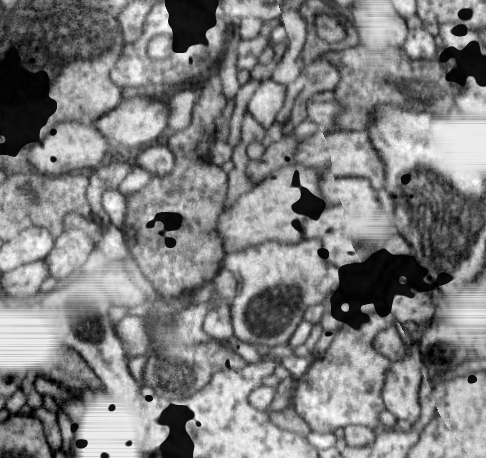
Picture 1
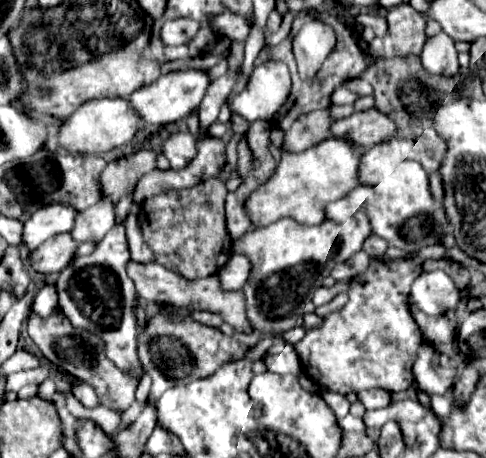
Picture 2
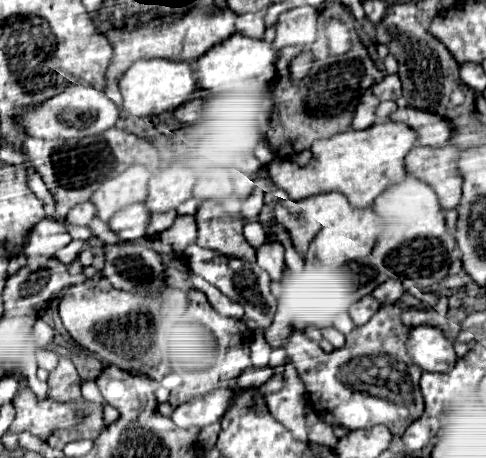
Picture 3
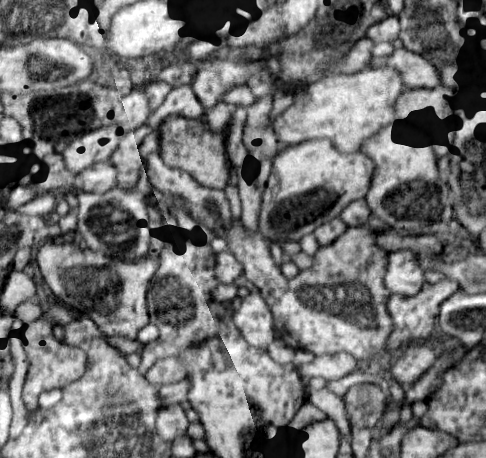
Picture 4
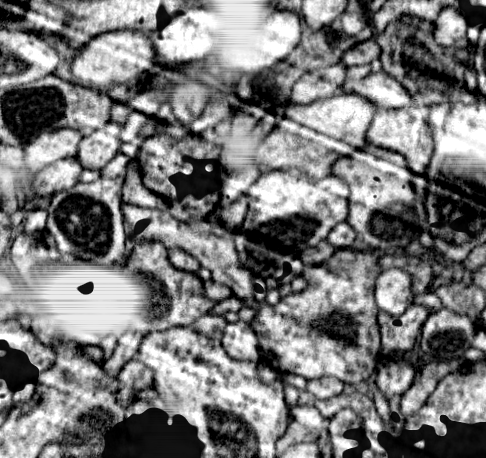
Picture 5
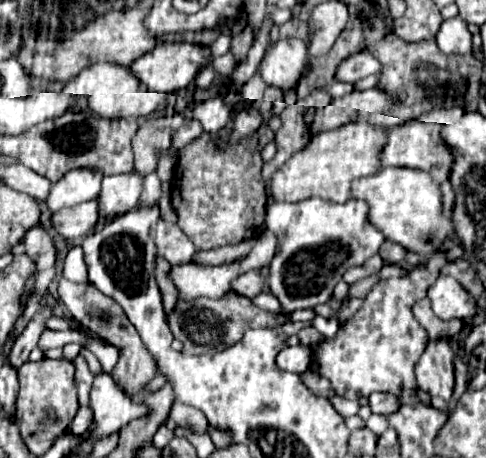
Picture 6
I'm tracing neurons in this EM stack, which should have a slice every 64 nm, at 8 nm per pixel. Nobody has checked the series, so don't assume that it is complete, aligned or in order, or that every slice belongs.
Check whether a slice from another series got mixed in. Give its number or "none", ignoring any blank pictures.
none

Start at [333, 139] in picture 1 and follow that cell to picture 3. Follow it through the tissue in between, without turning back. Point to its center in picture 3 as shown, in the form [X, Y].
[439, 167]

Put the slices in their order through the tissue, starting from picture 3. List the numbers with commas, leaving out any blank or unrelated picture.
3, 4, 5, 2, 6, 1

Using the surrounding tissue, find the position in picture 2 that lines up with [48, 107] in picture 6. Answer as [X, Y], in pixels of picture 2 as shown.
[9, 147]

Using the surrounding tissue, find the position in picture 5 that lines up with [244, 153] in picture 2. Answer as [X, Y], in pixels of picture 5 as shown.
[245, 103]

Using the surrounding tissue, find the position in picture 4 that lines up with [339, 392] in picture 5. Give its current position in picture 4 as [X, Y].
[353, 369]

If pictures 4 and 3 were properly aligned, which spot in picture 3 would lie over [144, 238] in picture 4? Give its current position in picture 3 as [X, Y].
[168, 285]

